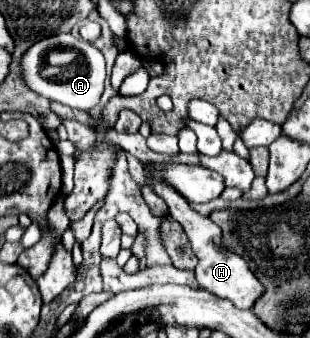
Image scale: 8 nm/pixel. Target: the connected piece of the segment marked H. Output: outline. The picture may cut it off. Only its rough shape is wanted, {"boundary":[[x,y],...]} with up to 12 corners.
{"boundary":[[162,180],[152,190],[184,228],[206,292],[252,308],[262,284],[220,246],[220,228]]}

